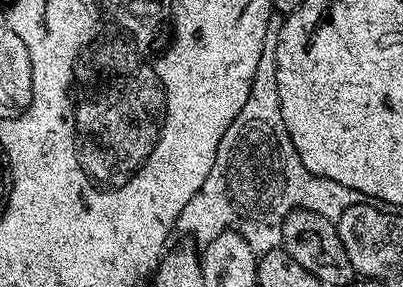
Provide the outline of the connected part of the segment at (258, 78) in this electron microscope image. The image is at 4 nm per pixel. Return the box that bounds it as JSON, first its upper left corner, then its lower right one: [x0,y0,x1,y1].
[176,18,348,252]

